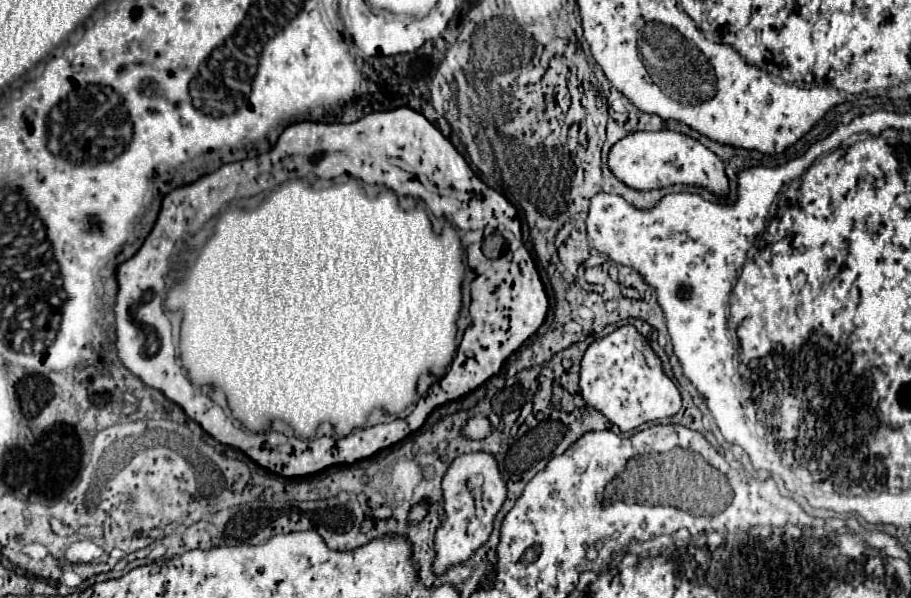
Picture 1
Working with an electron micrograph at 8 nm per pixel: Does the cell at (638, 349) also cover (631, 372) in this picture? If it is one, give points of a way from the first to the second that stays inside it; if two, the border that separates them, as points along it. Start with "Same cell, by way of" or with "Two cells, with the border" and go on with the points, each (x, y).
Same cell, by way of (637, 361)

